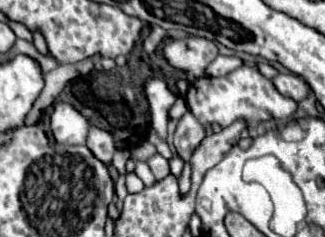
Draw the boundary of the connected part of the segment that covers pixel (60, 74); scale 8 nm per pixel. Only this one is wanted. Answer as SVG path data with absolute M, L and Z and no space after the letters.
M87 58L87 60L75 62L75 64L61 64L61 66L57 66L55 70L47 72L47 74L45 74L45 88L43 88L41 96L35 100L31 112L25 116L25 122L23 122L23 124L25 124L25 126L35 124L35 122L41 118L43 110L53 104L53 100L61 94L61 90L65 88L65 84L67 84L69 80L79 78L79 76L87 76L91 70L93 70L93 60Z

